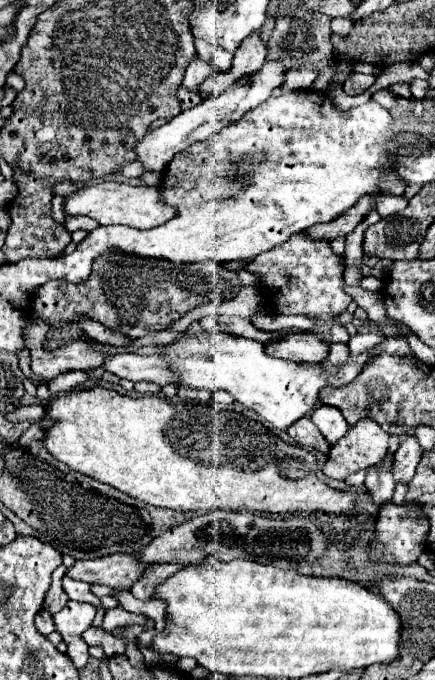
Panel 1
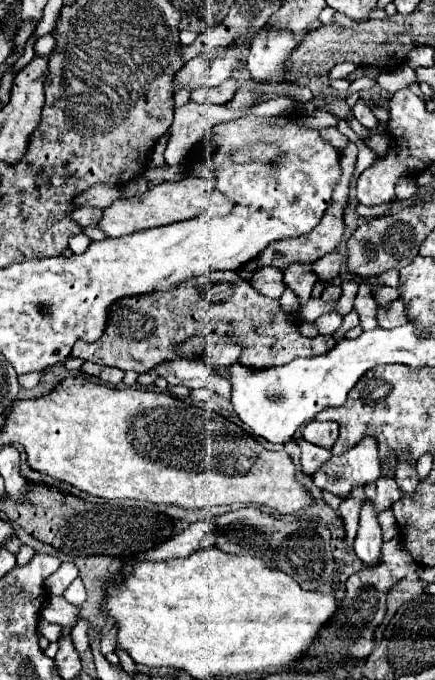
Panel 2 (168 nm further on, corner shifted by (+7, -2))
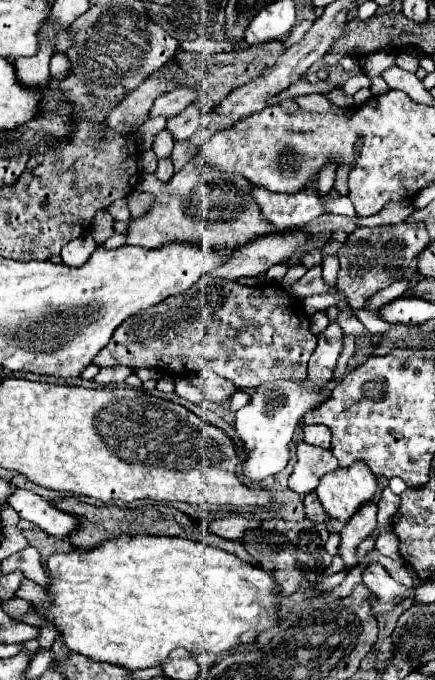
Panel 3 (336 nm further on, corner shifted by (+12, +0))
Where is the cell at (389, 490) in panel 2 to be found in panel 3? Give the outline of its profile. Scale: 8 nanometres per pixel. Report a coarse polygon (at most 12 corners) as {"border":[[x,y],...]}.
{"border":[[376,502],[362,504],[340,532],[338,552],[352,568],[356,546],[376,528]]}

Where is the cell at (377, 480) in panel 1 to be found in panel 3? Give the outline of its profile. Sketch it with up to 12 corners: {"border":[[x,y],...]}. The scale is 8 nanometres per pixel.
{"border":[[376,562],[366,566],[362,582],[378,596],[372,614],[396,608],[408,592]]}

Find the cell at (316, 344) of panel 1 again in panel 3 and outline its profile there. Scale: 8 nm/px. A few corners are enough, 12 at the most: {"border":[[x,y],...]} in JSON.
{"border":[[204,276],[124,320],[92,364],[306,374],[310,318],[282,286]]}

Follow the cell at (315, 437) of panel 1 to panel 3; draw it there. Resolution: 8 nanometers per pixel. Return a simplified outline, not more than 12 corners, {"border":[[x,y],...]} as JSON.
{"border":[[298,444],[288,480],[296,494],[314,492],[320,476],[338,468],[330,450]]}

